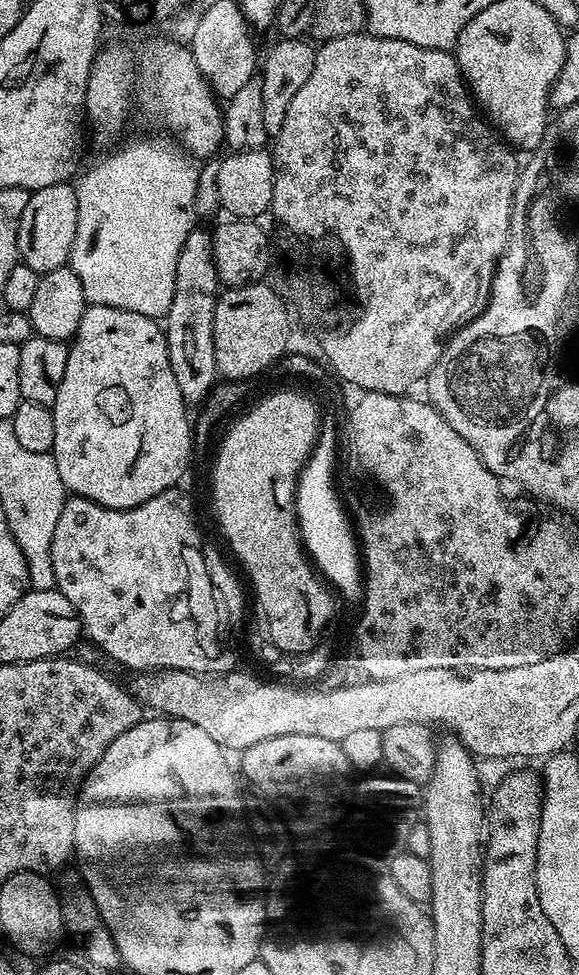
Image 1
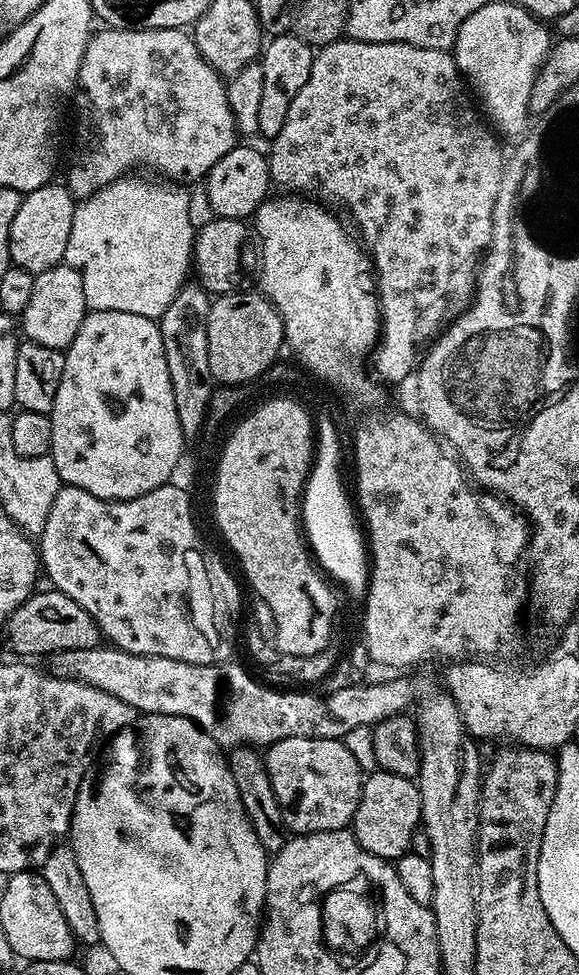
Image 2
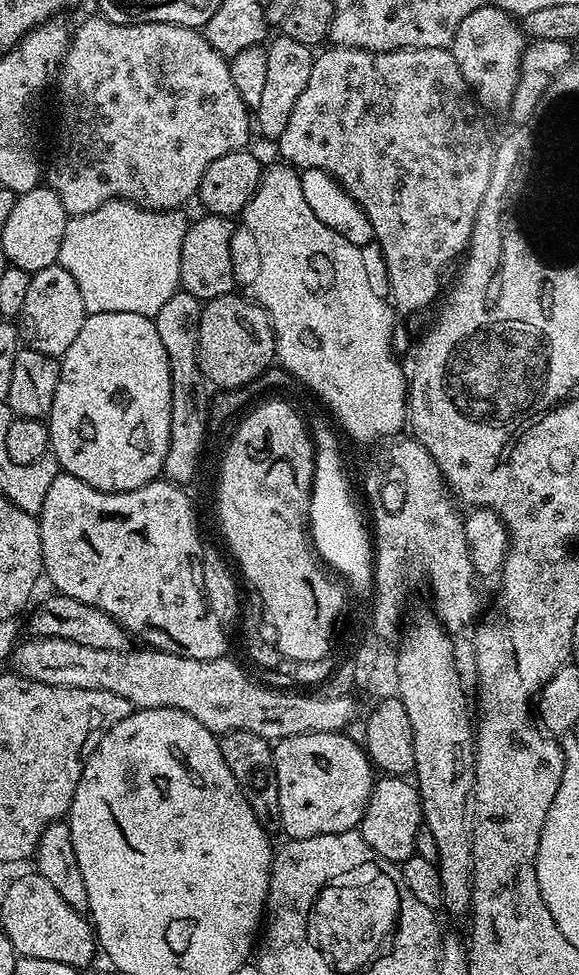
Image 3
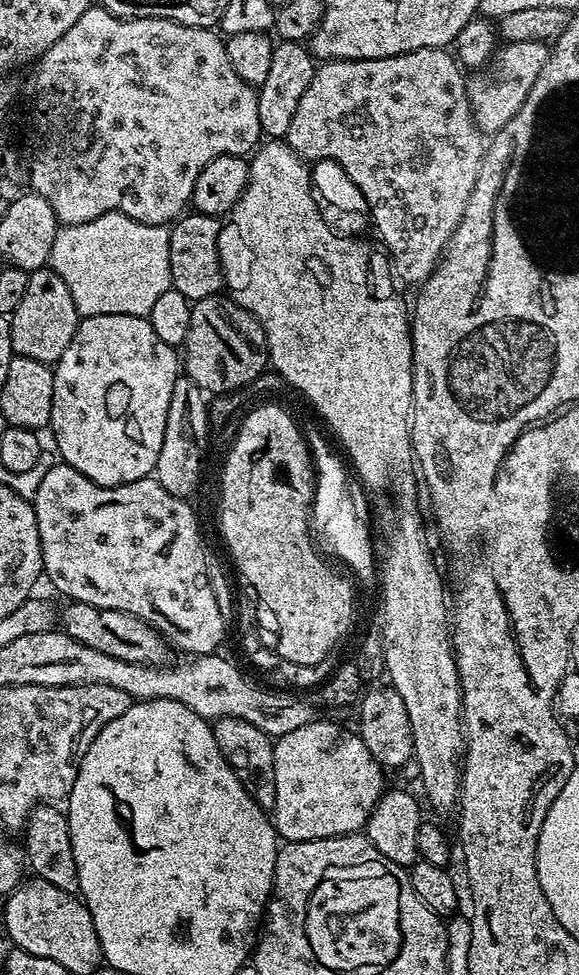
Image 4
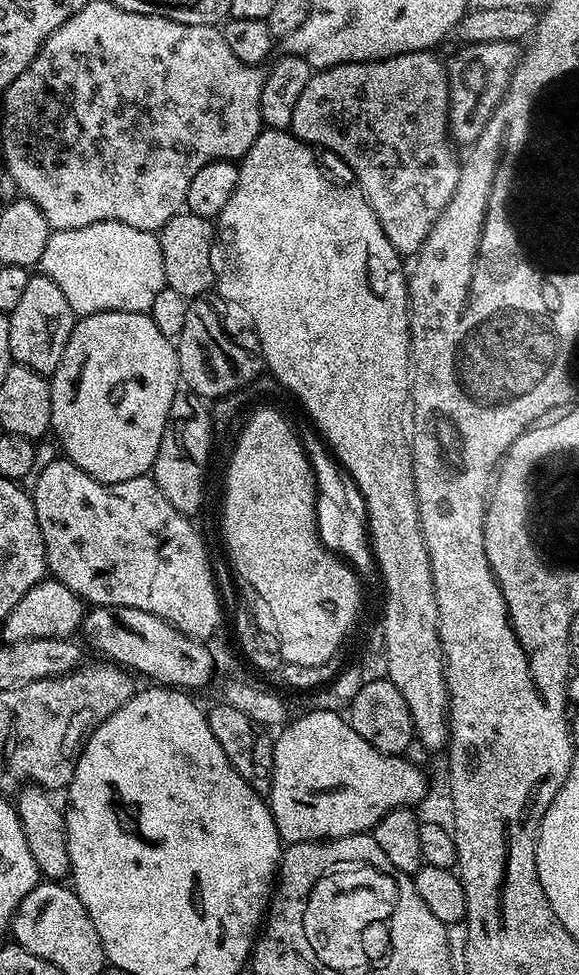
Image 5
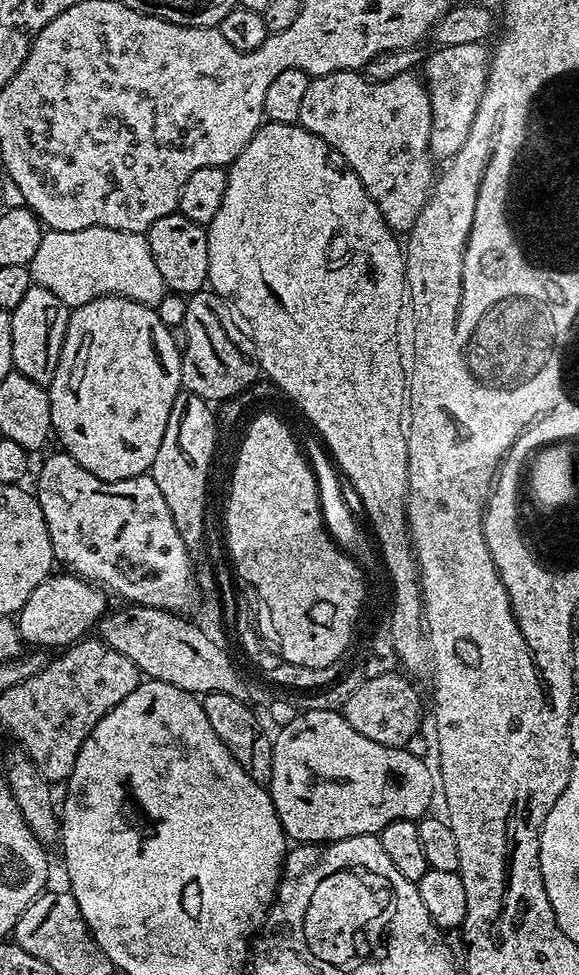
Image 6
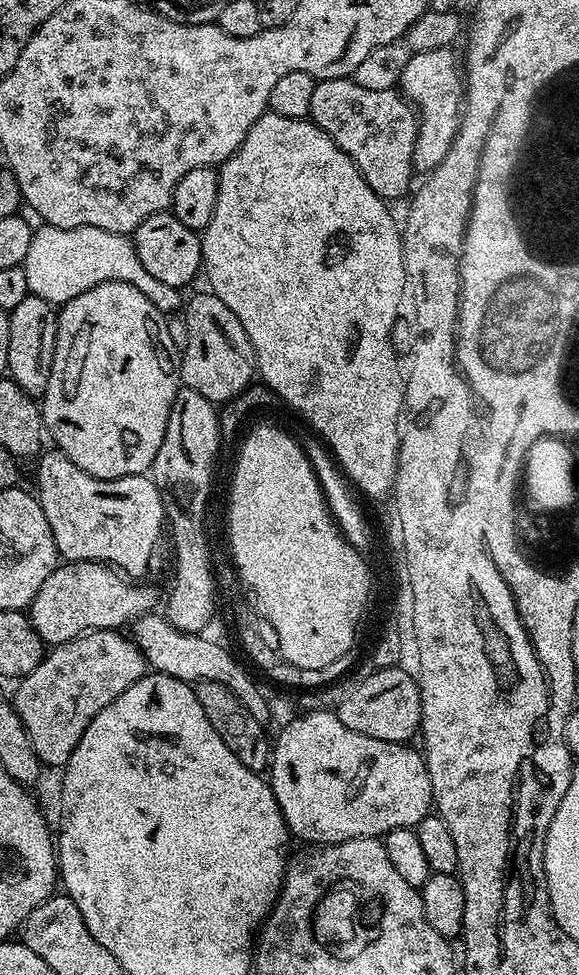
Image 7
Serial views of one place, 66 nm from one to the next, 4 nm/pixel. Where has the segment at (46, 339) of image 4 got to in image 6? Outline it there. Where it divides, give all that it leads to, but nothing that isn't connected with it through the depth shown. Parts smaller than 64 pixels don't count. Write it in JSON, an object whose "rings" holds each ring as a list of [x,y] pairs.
{"rings":[[[34,286],[26,290],[22,302],[12,312],[14,326],[14,362],[15,371],[26,374],[30,382],[38,382],[45,386],[52,383],[54,370],[58,370],[58,358],[62,354],[62,342],[66,338],[68,325],[68,307],[50,290]]]}

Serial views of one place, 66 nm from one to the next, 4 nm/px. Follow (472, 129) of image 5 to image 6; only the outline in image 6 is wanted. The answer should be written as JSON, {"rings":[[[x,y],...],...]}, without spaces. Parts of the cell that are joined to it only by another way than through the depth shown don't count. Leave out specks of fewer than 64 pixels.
{"rings":[[[467,44],[466,46],[440,46],[428,56],[424,64],[423,79],[426,81],[428,97],[432,102],[432,130],[430,132],[429,152],[437,161],[447,162],[466,146],[466,138],[470,138],[470,126],[474,126],[474,116],[478,114],[478,106],[482,102],[482,94],[486,82],[490,78],[490,52],[484,44]]]}

